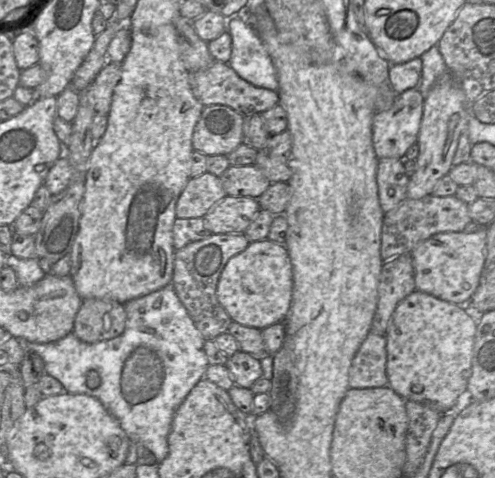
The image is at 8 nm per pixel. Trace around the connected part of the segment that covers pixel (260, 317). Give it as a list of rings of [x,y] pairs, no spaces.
[[[268,239],[252,241],[245,250],[231,257],[218,280],[216,296],[233,322],[260,330],[284,322],[288,315],[293,293],[293,269],[284,244]]]

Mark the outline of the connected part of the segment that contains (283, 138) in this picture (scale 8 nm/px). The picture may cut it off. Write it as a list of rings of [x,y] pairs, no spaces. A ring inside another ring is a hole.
[[[288,130],[269,135],[264,145],[257,150],[256,165],[271,183],[288,182],[292,176],[290,157],[292,137]]]

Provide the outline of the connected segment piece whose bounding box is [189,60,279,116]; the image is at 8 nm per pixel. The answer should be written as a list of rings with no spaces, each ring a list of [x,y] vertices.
[[[214,60],[208,67],[189,72],[189,84],[193,95],[204,105],[226,105],[241,115],[262,113],[279,102],[277,91],[257,87],[242,79],[228,63]]]

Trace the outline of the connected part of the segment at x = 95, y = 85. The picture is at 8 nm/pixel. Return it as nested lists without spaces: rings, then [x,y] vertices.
[[[107,62],[87,88],[87,97],[95,115],[107,115],[110,111],[115,86],[121,77],[121,63]]]

